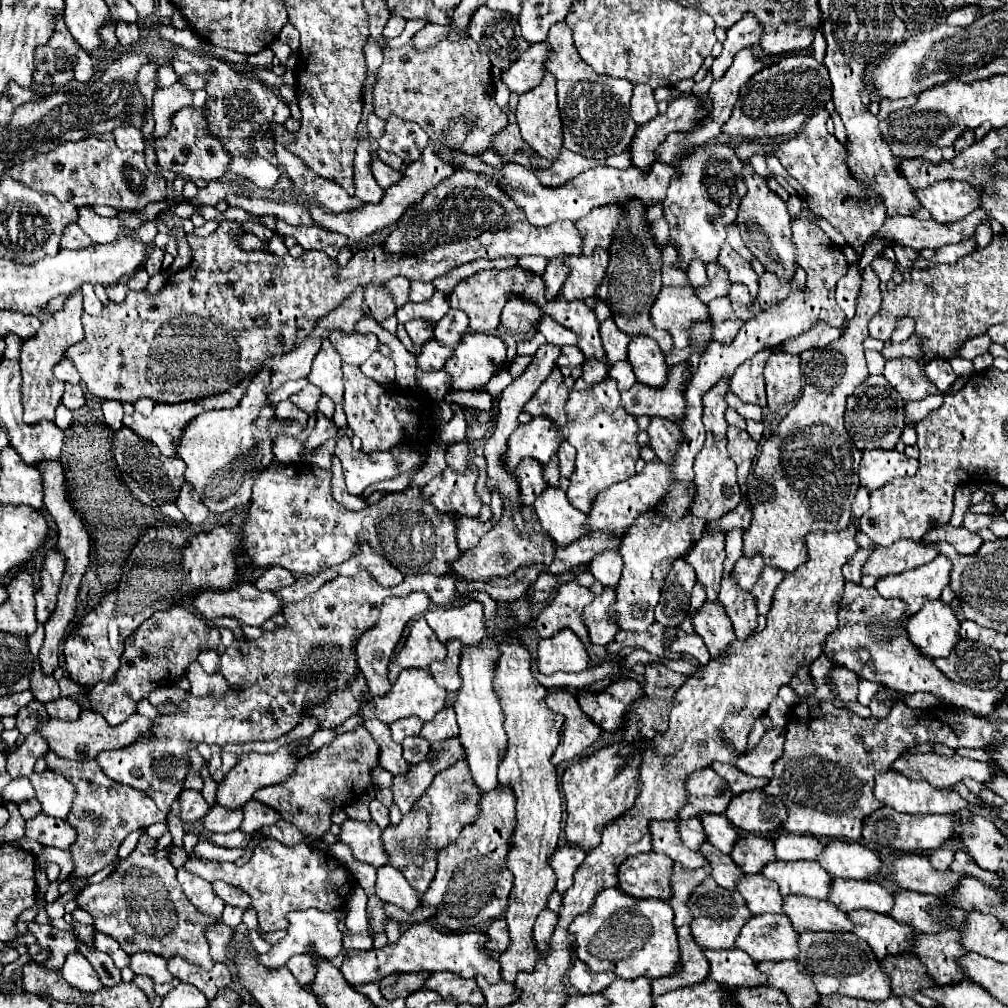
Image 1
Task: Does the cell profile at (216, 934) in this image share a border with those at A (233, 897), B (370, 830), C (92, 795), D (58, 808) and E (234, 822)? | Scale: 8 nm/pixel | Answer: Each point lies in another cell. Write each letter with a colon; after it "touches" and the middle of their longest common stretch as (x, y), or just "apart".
A: apart
B: apart
C: apart
D: apart
E: apart

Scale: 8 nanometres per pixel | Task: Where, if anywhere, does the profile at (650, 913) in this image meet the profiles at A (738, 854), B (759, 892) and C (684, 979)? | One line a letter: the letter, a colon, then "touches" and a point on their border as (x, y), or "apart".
A: apart
B: apart
C: touches (678, 958)

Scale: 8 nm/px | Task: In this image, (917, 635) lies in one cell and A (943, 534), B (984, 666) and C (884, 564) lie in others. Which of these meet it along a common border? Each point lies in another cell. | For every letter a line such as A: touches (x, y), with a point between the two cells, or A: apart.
A: apart
B: touches (950, 651)
C: apart

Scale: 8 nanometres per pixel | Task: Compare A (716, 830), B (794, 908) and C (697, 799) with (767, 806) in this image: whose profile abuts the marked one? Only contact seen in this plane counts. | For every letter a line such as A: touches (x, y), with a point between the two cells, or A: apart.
A: touches (728, 820)
B: apart
C: touches (728, 804)

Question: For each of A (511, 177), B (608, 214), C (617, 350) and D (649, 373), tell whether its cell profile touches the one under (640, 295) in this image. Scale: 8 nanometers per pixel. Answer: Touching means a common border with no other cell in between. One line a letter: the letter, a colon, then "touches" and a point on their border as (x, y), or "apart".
A: touches (634, 199)
B: touches (617, 225)
C: touches (619, 329)
D: touches (651, 338)

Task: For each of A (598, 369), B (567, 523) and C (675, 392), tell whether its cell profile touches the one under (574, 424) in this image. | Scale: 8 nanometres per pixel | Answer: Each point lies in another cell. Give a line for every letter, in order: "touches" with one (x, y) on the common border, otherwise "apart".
A: touches (592, 386)
B: touches (573, 505)
C: touches (623, 407)

